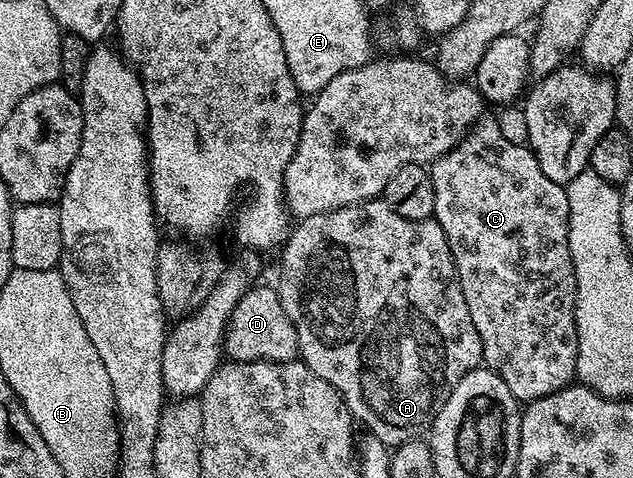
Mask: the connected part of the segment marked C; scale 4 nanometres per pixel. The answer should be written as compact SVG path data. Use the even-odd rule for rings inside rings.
M477 118L472 128L468 130L468 134L460 140L460 144L450 149L445 155L438 156L431 163L430 174L434 185L434 217L438 225L442 225L442 233L446 233L450 253L454 257L456 275L460 278L462 297L466 297L466 305L470 308L470 321L474 321L474 329L478 329L478 337L482 341L483 366L498 377L502 377L502 381L506 381L506 389L510 389L510 393L514 393L514 397L521 404L527 405L535 399L541 399L550 393L562 390L576 379L578 337L576 336L576 278L570 257L570 237L568 236L570 221L568 192L565 184L550 181L550 177L542 173L542 165L538 165L532 148L523 142L520 143L511 143L504 136L498 120Z

